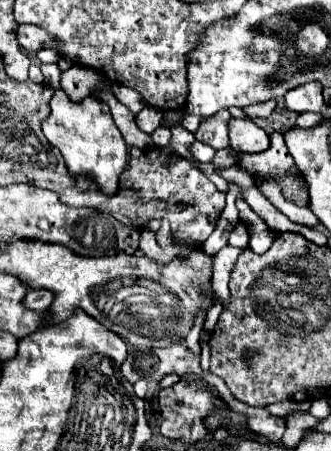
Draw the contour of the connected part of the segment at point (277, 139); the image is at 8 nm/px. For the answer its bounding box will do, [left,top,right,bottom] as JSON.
[239,131,301,179]

